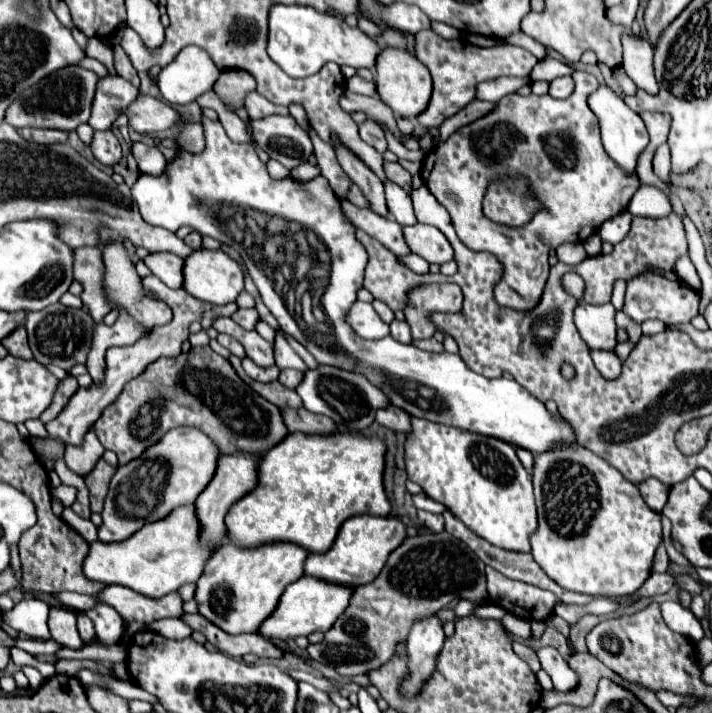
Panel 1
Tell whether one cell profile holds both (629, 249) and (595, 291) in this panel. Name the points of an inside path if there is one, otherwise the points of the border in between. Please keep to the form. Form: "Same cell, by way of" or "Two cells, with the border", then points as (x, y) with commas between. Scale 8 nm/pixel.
Same cell, by way of (611, 271)

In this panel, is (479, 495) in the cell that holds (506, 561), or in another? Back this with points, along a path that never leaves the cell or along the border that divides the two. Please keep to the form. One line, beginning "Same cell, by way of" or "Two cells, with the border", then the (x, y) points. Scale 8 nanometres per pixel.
Two cells, with the border (473, 532), (494, 546), (499, 546), (504, 550), (511, 550), (512, 552), (524, 553)

